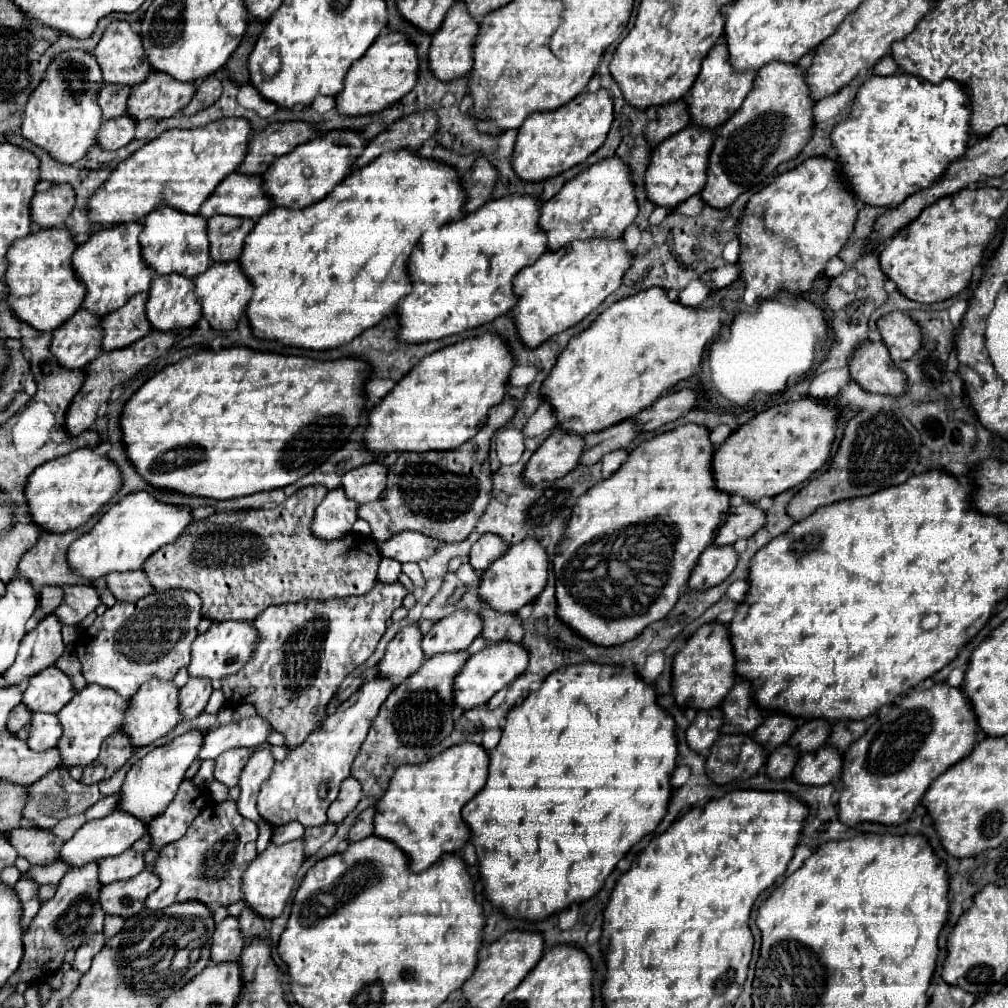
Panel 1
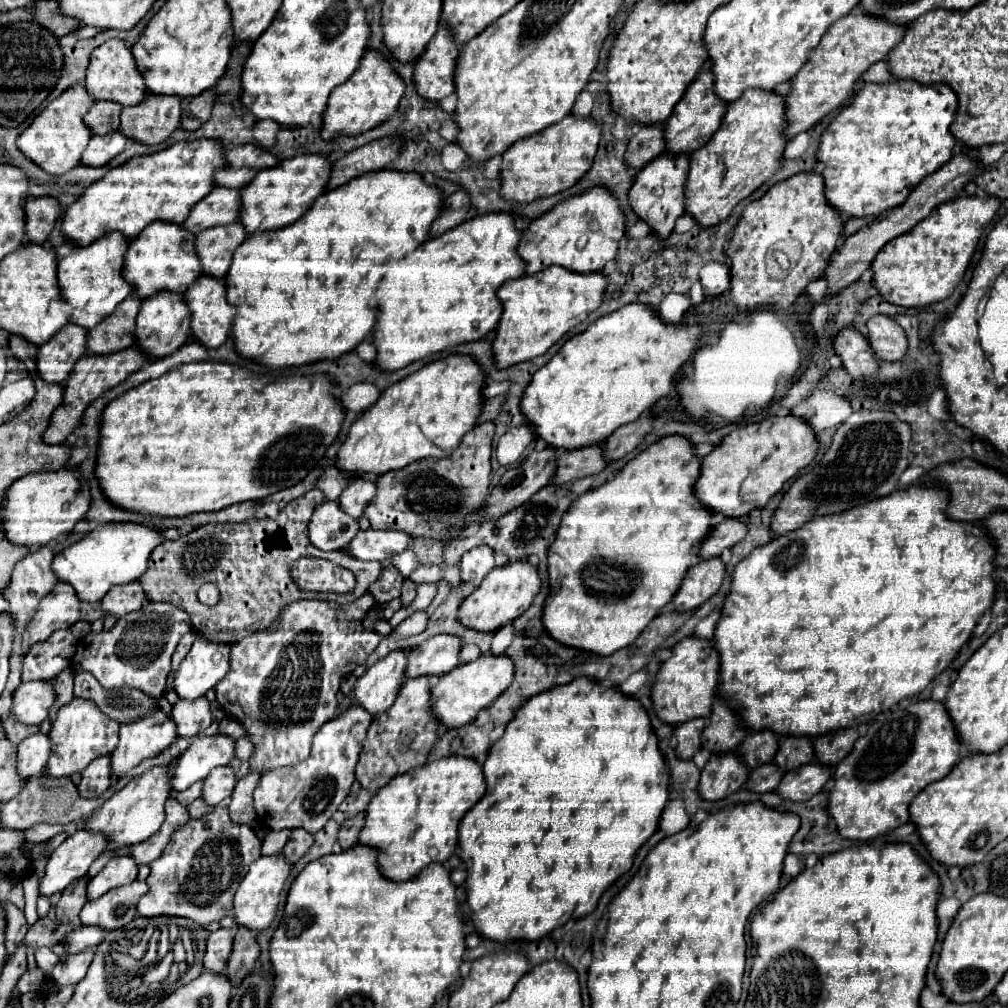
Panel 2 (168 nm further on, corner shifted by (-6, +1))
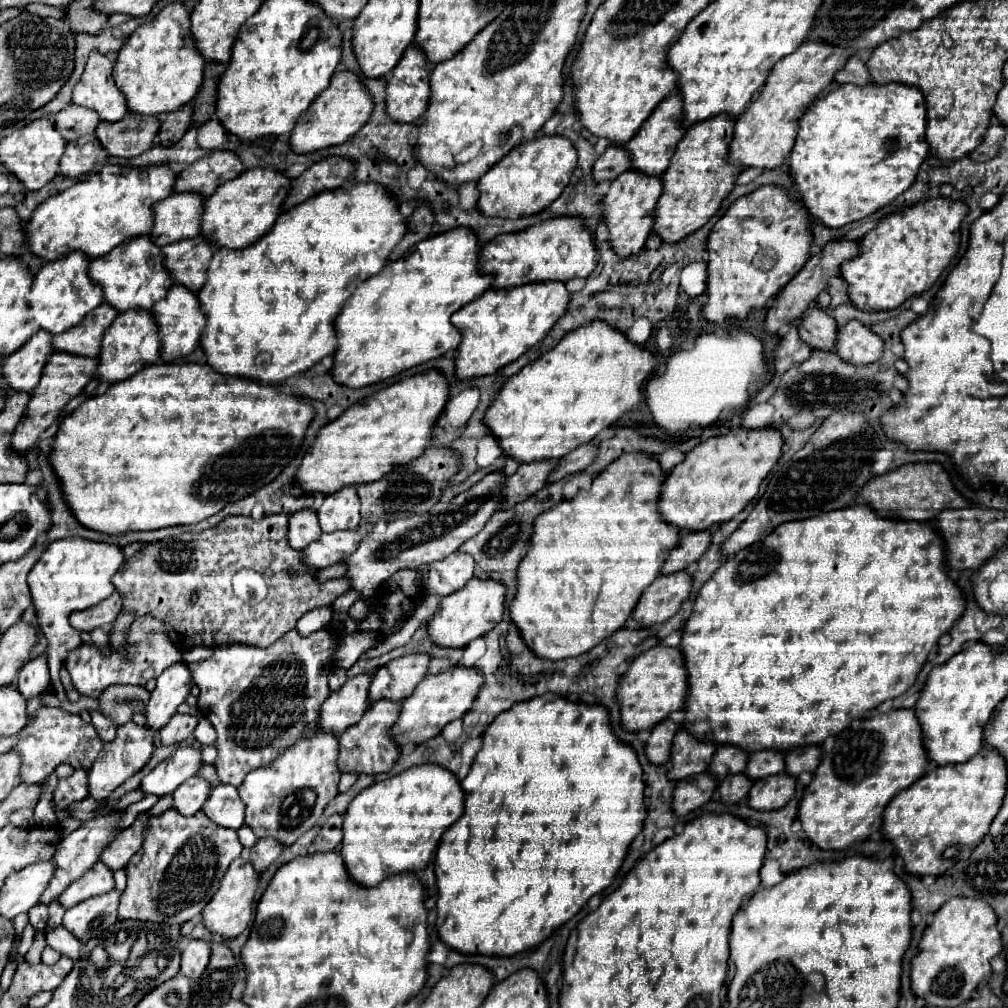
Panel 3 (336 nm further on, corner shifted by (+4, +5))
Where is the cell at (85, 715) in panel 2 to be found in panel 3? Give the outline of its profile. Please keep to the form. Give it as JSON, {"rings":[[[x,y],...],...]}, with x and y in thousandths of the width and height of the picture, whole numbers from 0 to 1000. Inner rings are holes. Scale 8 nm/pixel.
{"rings":[[[42,701],[32,711],[28,711],[24,723],[18,727],[18,737],[14,745],[20,749],[20,773],[22,777],[36,779],[44,777],[44,773],[62,757],[71,759],[73,763],[89,763],[103,737],[97,733],[91,717],[85,717],[81,711],[65,707],[58,701]]]}

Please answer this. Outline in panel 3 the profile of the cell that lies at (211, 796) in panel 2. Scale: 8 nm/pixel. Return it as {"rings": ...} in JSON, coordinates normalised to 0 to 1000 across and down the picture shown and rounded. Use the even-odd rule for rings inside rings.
{"rings":[[[190,771],[185,777],[181,777],[173,787],[171,787],[171,801],[179,807],[179,809],[192,809],[198,805],[200,797],[204,795],[204,791],[208,789],[208,779],[202,773]]]}

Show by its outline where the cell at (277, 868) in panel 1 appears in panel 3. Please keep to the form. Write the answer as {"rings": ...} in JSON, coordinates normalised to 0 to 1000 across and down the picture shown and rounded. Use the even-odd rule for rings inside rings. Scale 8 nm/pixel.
{"rings":[[[236,850],[232,856],[228,856],[226,864],[218,872],[216,884],[212,886],[208,896],[202,900],[200,918],[224,934],[236,930],[246,920],[246,916],[250,912],[250,898],[252,898],[254,880],[256,880],[256,866],[252,864],[252,860],[248,860],[246,854],[242,856],[242,852]]]}

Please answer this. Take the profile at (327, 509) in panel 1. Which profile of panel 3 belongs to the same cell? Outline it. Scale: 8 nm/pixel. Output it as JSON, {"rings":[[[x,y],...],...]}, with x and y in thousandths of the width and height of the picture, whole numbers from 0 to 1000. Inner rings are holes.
{"rings":[[[300,505],[286,515],[286,541],[290,545],[300,545],[308,535],[315,535],[319,531],[315,523],[315,513],[308,505]]]}

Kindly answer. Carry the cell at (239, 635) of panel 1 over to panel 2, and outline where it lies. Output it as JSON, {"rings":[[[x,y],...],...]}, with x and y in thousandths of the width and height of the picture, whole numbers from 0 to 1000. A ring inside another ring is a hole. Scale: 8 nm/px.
{"rings":[[[196,632],[183,652],[173,684],[181,693],[194,693],[214,682],[228,666],[228,638],[212,638]]]}

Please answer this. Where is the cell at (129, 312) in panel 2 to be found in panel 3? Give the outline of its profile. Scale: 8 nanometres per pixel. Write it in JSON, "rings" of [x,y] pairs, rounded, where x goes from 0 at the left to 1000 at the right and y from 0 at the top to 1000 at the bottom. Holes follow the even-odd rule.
{"rings":[[[107,301],[97,303],[75,324],[71,324],[62,332],[52,334],[54,348],[79,352],[79,354],[97,354],[101,332],[115,313],[117,313],[115,307],[109,305]]]}

